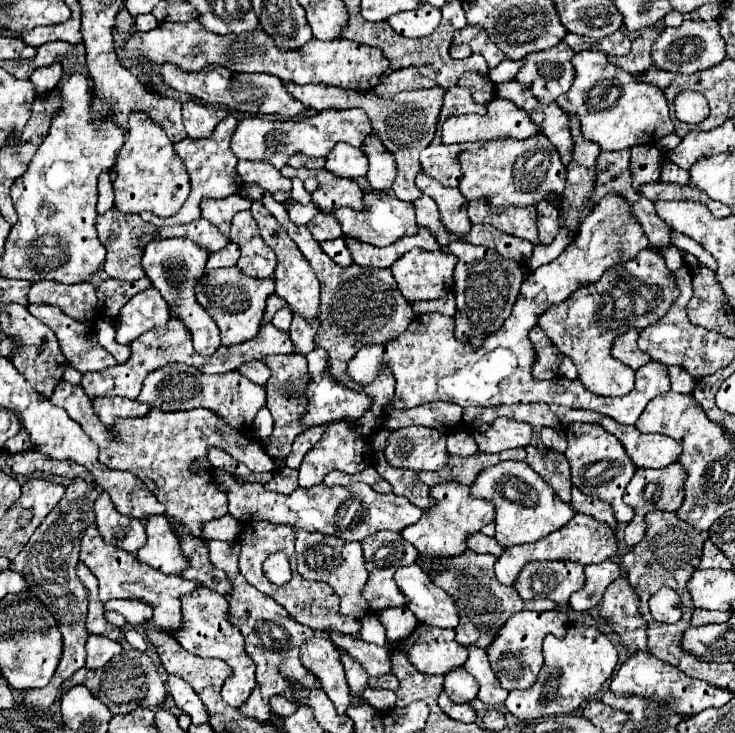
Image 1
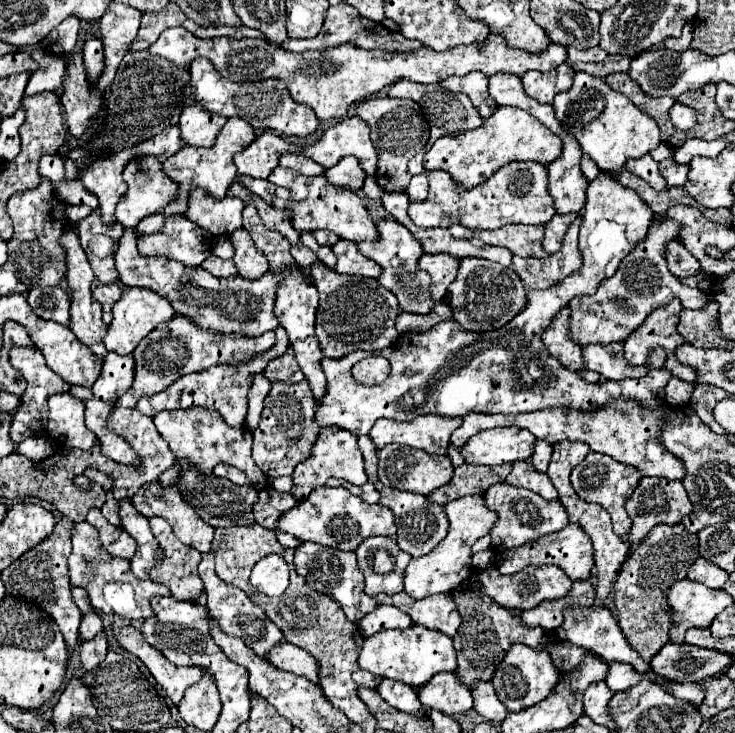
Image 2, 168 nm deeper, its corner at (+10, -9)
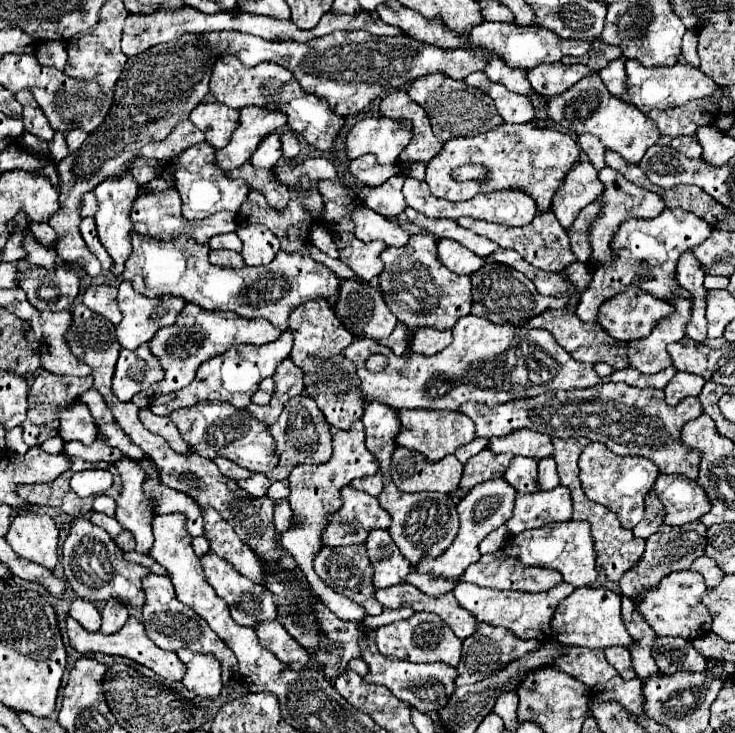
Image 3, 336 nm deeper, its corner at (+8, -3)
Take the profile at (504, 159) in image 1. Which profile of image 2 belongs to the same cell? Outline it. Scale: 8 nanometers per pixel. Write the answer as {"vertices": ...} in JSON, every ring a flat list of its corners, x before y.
{"vertices":[[517,162,495,172,485,184,463,192,443,172,425,172,429,176,429,196,409,202,409,218,423,228,449,228,461,224,473,230,497,230,507,224,547,224,553,218,553,198,547,192,547,170,541,164]]}

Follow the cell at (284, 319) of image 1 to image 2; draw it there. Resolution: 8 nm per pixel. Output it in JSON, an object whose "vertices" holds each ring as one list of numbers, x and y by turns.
{"vertices":[[277,328,274,331,277,334,277,342,275,346,269,350,269,352,263,352,259,356,253,356,249,358,247,362,239,364,239,366,231,366,231,364,219,364,219,366,213,366,209,370,203,370,199,374,187,374,187,376,181,376,173,386,169,386,165,392,159,392,157,396,145,396,139,400,137,404,137,410,141,410,145,416,155,416,157,412,161,410,177,410,177,408,191,408,191,406,203,406,203,408,211,408,211,410,217,410,221,412,223,420,233,426,233,428,239,428,245,424,245,414,247,414,247,392,251,388,251,382,253,382,253,376,257,374,263,374,269,360,275,360,279,358,285,348,289,348,289,340,287,340,287,332,284,328]]}

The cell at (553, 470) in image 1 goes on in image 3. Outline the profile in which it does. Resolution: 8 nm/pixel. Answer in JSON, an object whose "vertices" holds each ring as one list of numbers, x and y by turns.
{"vertices":[[515,456,511,460,511,464,509,464,505,480,517,492,535,492,535,490,539,490,539,484,537,484,537,460]]}

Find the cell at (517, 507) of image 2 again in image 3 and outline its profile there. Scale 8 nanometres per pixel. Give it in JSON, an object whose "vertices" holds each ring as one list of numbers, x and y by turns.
{"vertices":[[557,486,549,492,517,494,513,518,505,522,505,528,511,536,517,536,529,528,541,528,551,522,567,522,571,520,571,514,571,496,563,486]]}

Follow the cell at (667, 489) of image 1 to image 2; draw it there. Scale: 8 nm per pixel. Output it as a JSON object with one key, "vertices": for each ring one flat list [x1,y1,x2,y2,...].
{"vertices":[[643,478,633,496,627,500,627,512,633,520,633,528,629,532,629,542,639,544,641,538,655,526,655,524,679,524,685,516,693,512,693,506,687,498,687,492,681,482,677,480,667,480,667,478]]}

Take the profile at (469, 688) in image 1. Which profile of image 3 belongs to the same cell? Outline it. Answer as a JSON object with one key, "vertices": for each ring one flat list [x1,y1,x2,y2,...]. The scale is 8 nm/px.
{"vertices":[[361,624,361,632,363,632,359,638,361,658,369,664,369,674,365,676,367,682,387,686,393,692,393,696,397,696,399,700,407,702,409,706,413,706,421,712,437,712,439,706,445,706,449,702,451,694,457,688,457,684,455,684,457,670,453,666,447,666,447,664,413,664,413,662,381,656,379,650,375,648,375,640,373,640,375,632,363,624]]}

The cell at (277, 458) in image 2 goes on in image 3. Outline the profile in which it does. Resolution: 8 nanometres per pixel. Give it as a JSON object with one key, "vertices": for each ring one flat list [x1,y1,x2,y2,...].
{"vertices":[[301,394,299,398,289,398,283,406,283,414,275,424,269,426,269,434,275,438,275,454,279,458,279,464,267,472,269,480,287,478,297,464,321,464,331,458,331,426,327,426,323,412,315,406,315,400,311,396]]}

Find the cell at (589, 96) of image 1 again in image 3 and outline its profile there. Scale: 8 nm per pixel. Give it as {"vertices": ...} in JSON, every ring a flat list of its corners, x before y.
{"vertices":[[593,72,587,78,581,78,571,90,565,90,563,94,547,100,547,116,557,124,559,130,579,136,579,134,593,134,597,136,607,150,615,150,621,154,627,162,639,162,645,154,645,150,659,140,659,128,653,120,649,120,643,112,635,110,635,106,627,106,621,98,613,96,607,86,603,86,603,80,599,80,599,74]]}

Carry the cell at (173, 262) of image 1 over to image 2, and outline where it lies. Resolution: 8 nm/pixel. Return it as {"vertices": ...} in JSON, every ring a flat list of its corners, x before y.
{"vertices":[[183,214,169,216,161,232,143,234,137,238,137,248,143,256,175,258,185,266,199,266,211,256,211,246,211,232,199,228]]}

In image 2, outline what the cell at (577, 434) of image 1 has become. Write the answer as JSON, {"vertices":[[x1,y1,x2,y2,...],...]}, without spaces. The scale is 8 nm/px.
{"vertices":[[589,452,585,456,585,460,573,470,571,474,571,484,575,488,575,492,579,494,581,500,585,502,593,502,603,506,611,518,613,518,613,530,617,536,627,536,631,530,631,518,625,510,625,502,631,498,631,494,635,492,635,488,641,482,641,472,637,472,637,468,621,464,609,456,601,456,599,452]]}

